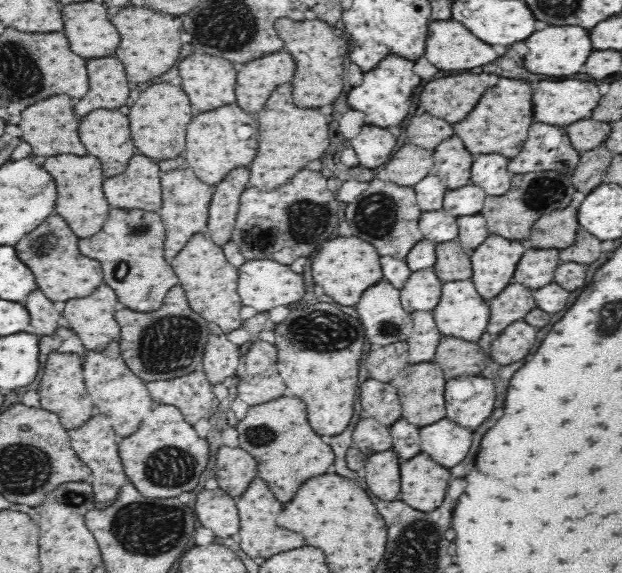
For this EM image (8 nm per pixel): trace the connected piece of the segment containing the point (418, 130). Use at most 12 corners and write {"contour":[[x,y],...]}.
{"contour":[[431,114],[413,116],[407,126],[409,142],[435,148],[453,136],[451,124]]}

